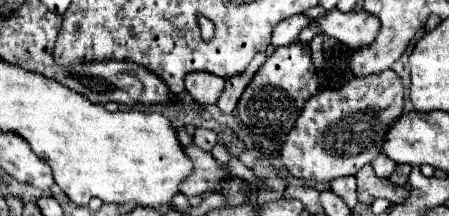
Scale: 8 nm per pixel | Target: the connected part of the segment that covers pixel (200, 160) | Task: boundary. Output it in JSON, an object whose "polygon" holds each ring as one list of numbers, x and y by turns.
{"polygon":[[190,144,184,148,184,154,190,156,194,172,192,176,188,176,188,180,184,180,184,184,180,184,182,194,186,194,188,198,200,196,206,190,220,190,226,184,228,168,220,168,210,152,204,152,196,144]]}

